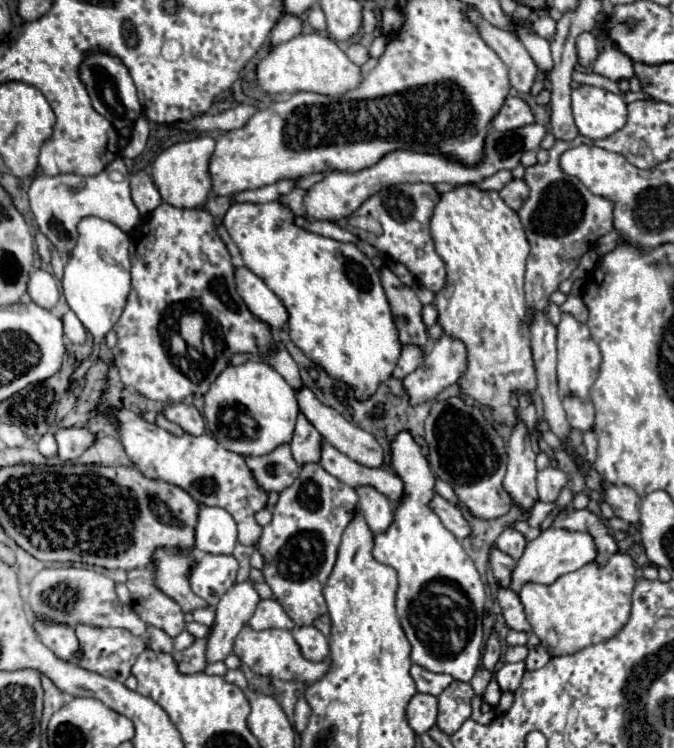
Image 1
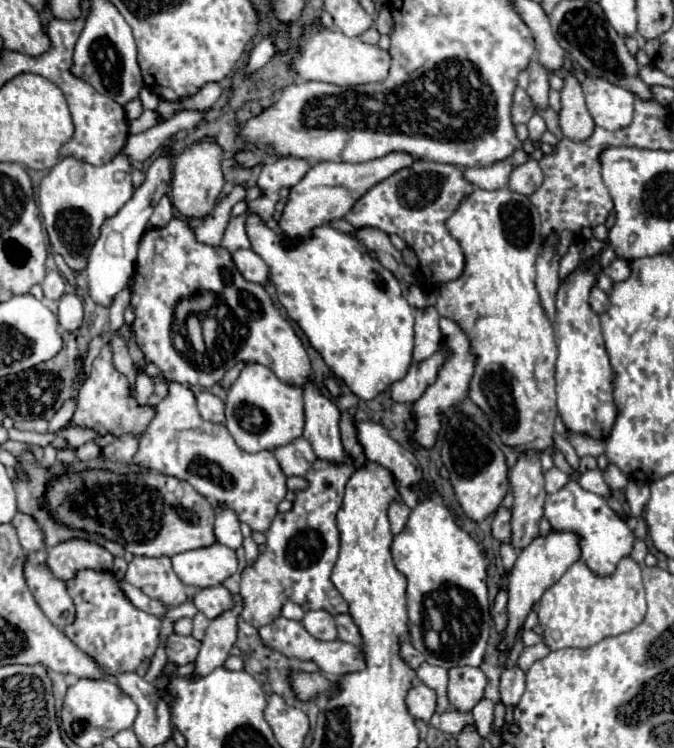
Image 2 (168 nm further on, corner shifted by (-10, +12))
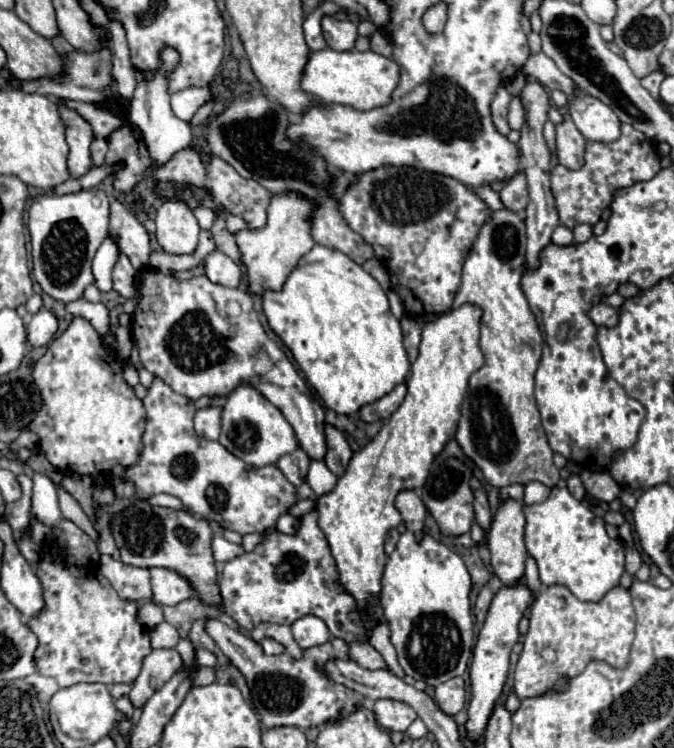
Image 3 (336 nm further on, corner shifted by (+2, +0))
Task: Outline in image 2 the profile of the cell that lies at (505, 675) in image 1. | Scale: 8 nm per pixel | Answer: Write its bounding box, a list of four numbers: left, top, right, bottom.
[500,668,526,706]

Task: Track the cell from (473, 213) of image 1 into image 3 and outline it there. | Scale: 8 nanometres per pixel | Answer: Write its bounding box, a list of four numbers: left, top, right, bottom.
[452,208,560,488]

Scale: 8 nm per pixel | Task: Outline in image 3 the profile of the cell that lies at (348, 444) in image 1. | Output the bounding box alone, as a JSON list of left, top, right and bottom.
[394,490,426,540]

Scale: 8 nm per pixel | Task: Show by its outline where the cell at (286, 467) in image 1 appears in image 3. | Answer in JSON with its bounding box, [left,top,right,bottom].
[276,448,310,488]

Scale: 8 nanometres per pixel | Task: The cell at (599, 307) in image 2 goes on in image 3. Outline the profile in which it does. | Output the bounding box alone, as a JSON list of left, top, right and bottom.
[588,302,618,326]

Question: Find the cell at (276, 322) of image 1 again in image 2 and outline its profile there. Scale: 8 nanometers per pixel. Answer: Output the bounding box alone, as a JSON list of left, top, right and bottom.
[232,250,268,284]

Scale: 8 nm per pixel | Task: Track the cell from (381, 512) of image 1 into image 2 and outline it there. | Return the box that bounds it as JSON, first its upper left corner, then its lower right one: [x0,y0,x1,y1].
[388,502,410,534]

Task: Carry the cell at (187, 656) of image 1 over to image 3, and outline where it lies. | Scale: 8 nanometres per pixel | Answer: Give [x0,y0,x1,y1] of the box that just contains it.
[130,650,182,706]

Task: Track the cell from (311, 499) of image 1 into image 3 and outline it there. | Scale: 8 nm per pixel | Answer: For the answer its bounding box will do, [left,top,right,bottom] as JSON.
[220,508,366,642]

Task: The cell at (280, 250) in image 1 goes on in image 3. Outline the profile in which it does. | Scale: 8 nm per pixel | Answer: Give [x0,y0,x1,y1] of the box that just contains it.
[262,244,410,414]

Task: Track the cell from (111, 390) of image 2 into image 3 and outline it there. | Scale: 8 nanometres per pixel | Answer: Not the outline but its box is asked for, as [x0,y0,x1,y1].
[28,318,146,478]

